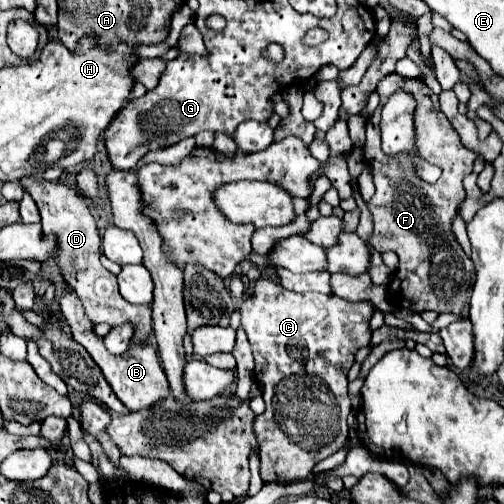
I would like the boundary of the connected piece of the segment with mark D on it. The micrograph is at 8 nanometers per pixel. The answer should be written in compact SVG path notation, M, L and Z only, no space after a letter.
M25 177L21 179L21 185L25 191L33 197L33 201L39 207L41 213L41 227L45 235L55 237L55 251L53 259L65 279L65 283L75 291L75 295L81 299L85 315L97 325L107 323L111 327L119 327L123 323L133 325L135 333L131 339L131 345L139 345L147 341L153 333L153 321L151 321L151 307L149 305L133 305L125 301L117 289L117 277L109 273L99 257L101 257L101 235L95 225L93 215L89 213L83 197L77 189L59 185L59 183L47 183L41 179Z

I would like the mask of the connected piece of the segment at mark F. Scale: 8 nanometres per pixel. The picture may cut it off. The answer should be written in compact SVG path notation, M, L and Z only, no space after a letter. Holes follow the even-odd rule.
M389 73L385 75L379 83L377 83L377 93L381 97L381 103L377 107L377 111L367 119L367 141L363 147L363 155L365 161L371 163L371 171L375 177L375 195L369 201L369 211L373 215L373 235L371 235L371 245L377 251L395 251L399 255L399 271L395 273L393 281L389 283L389 297L393 297L391 301L397 307L405 307L411 311L437 311L437 313L457 313L457 315L467 315L469 313L469 293L473 287L473 261L463 253L461 245L457 243L455 235L451 233L451 223L459 213L459 205L465 201L465 189L463 189L463 177L471 173L473 169L473 161L479 157L479 153L467 149L461 143L459 133L453 129L453 125L449 123L449 119L445 117L445 113L439 107L439 99L437 95L421 81L421 79L409 79L409 77L401 77L397 73ZM395 91L411 91L417 107L413 113L413 123L415 129L415 139L418 155L431 165L441 167L443 175L435 181L435 183L427 183L415 173L415 169L411 163L410 157L406 153L399 153L395 157L387 157L381 151L381 109L387 103L387 99L395 93Z

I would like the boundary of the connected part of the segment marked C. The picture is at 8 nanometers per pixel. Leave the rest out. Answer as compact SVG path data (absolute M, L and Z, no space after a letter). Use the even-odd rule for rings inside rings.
M267 279L257 281L253 295L241 303L241 327L247 333L255 357L253 375L263 387L263 399L267 405L265 413L257 415L253 421L253 431L261 453L263 481L305 481L311 477L315 463L345 447L347 415L351 411L351 399L347 393L347 371L355 363L355 351L361 347L369 347L371 315L371 301L353 303L335 295L325 297L321 293L293 293L279 283ZM289 421L293 421L295 427L289 427Z

